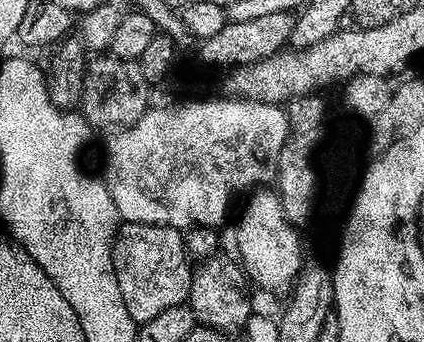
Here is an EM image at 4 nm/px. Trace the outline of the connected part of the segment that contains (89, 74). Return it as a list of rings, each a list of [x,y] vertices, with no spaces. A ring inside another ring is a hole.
[[[99,54],[91,59],[84,67],[80,112],[93,128],[131,125],[144,115],[149,106],[149,88],[142,78],[139,61],[123,60],[117,54]]]

